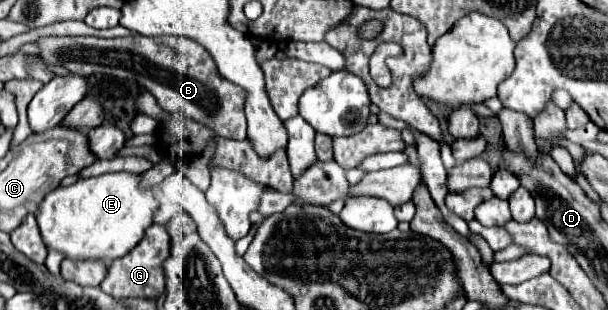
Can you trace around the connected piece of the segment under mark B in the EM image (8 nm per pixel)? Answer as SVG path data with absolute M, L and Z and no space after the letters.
M41 37L35 41L39 57L49 65L65 67L69 73L93 75L105 73L119 79L135 79L147 91L151 91L165 111L179 111L181 115L205 123L213 133L231 139L247 137L247 119L243 113L245 93L241 87L219 77L219 71L211 55L199 45L187 39L185 53L177 51L177 37L123 37L123 39L101 39L101 37Z

